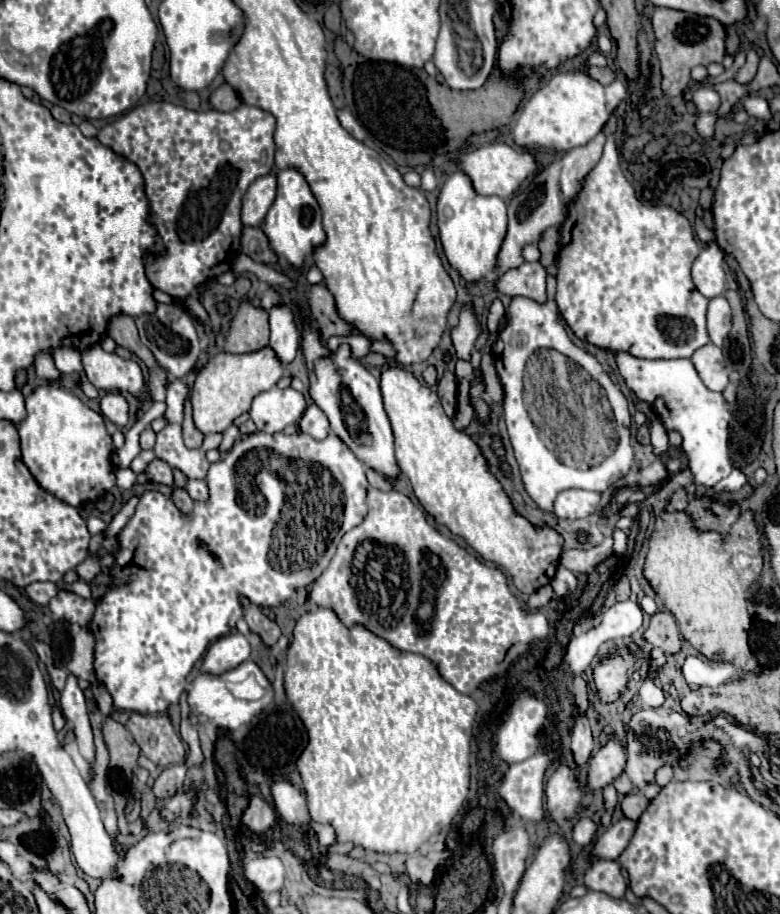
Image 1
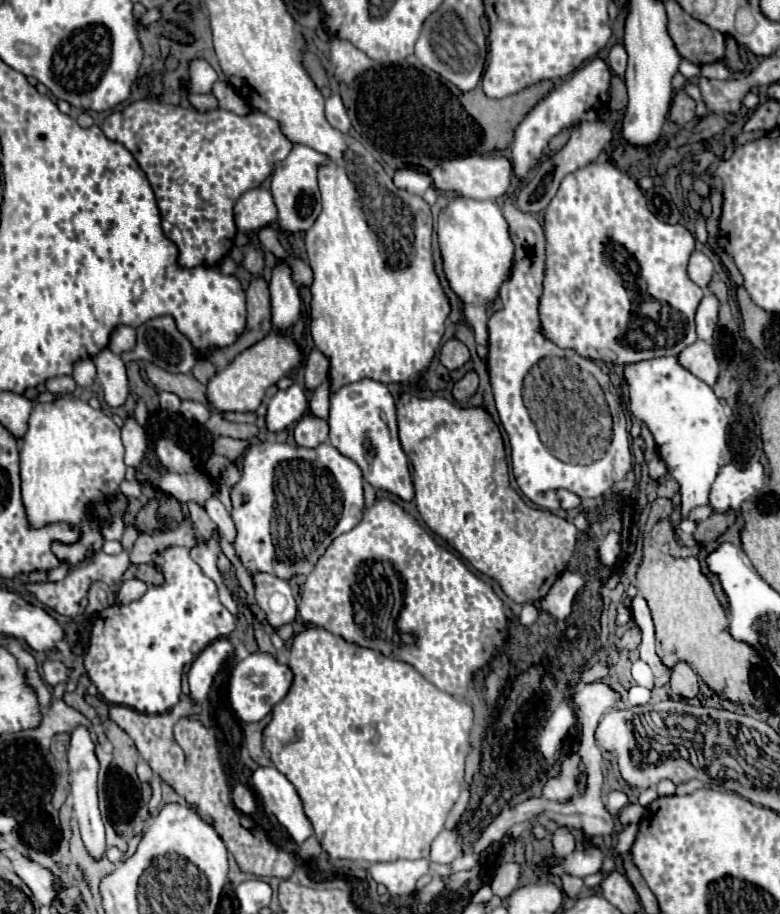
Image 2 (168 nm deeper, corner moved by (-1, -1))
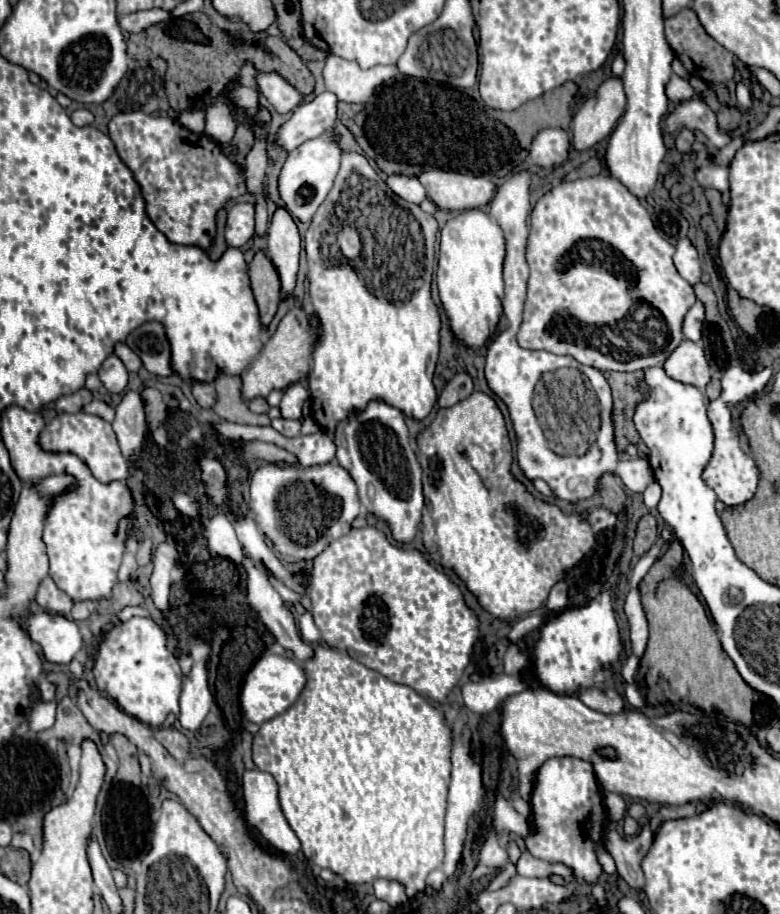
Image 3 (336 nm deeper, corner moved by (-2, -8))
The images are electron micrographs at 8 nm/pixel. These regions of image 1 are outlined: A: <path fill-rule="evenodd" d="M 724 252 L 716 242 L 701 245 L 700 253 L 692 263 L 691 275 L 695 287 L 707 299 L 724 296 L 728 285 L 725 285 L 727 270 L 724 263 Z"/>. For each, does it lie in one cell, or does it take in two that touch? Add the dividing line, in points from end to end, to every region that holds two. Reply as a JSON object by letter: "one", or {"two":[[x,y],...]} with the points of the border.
{"A":"one"}

